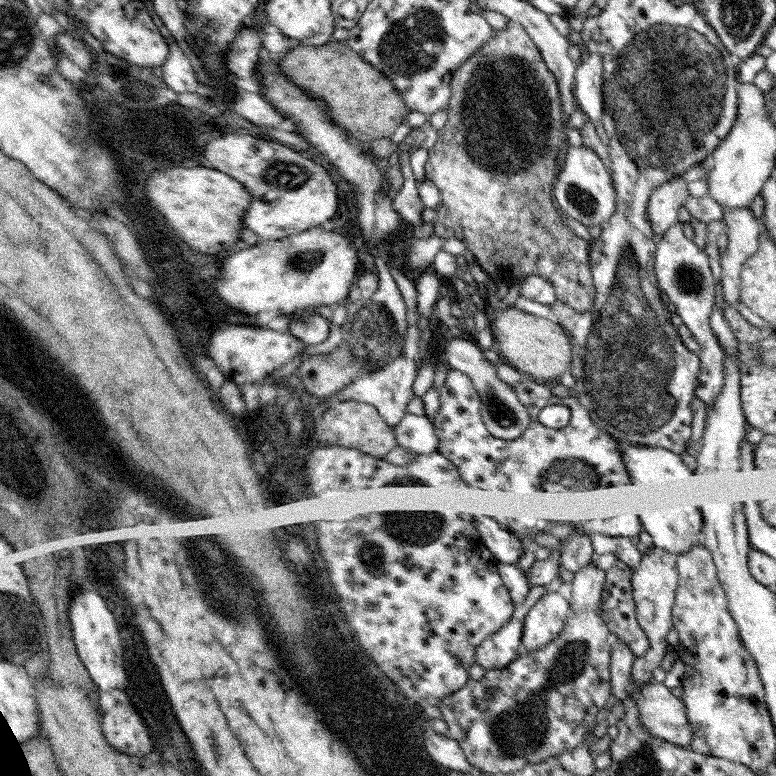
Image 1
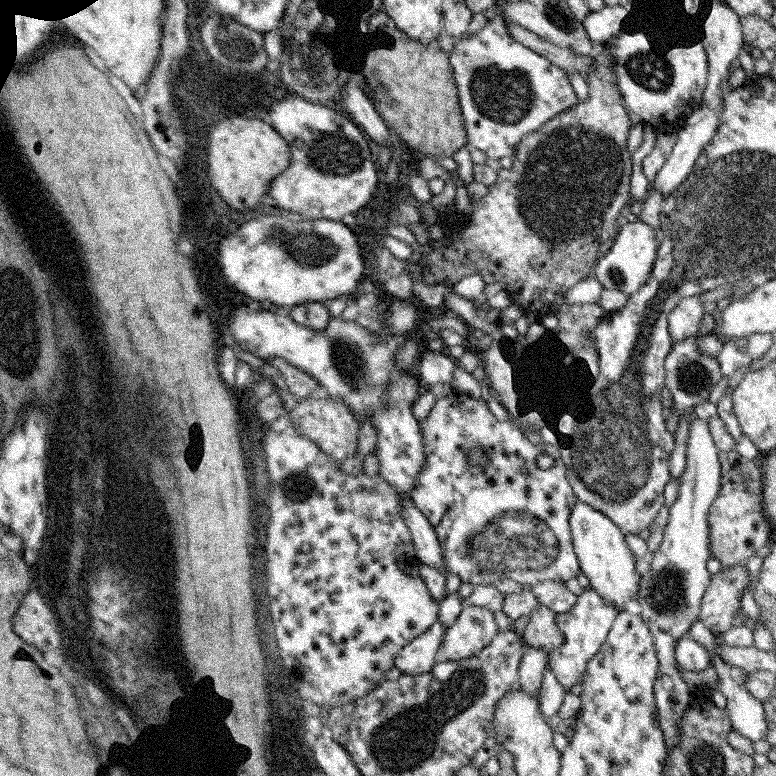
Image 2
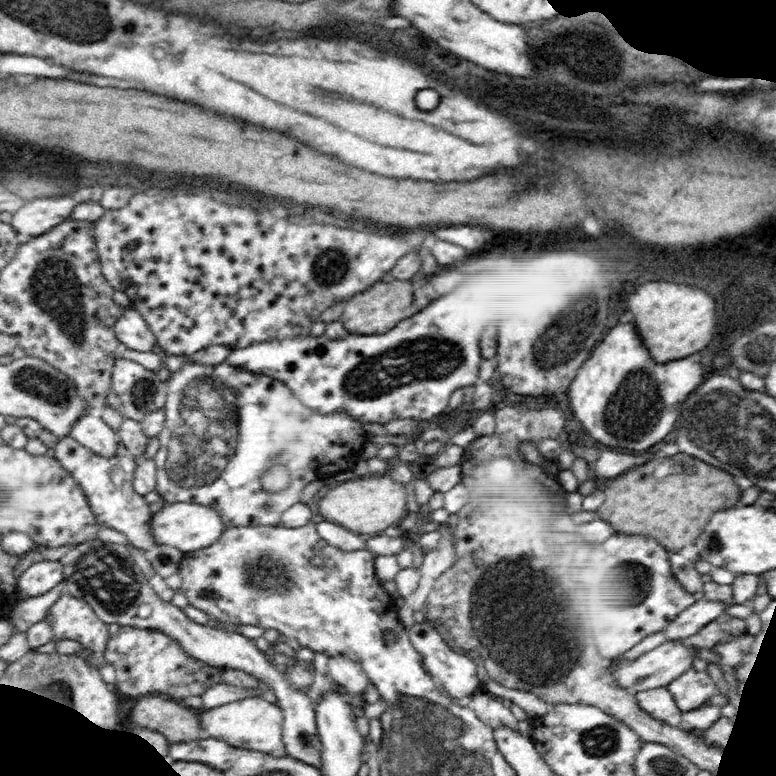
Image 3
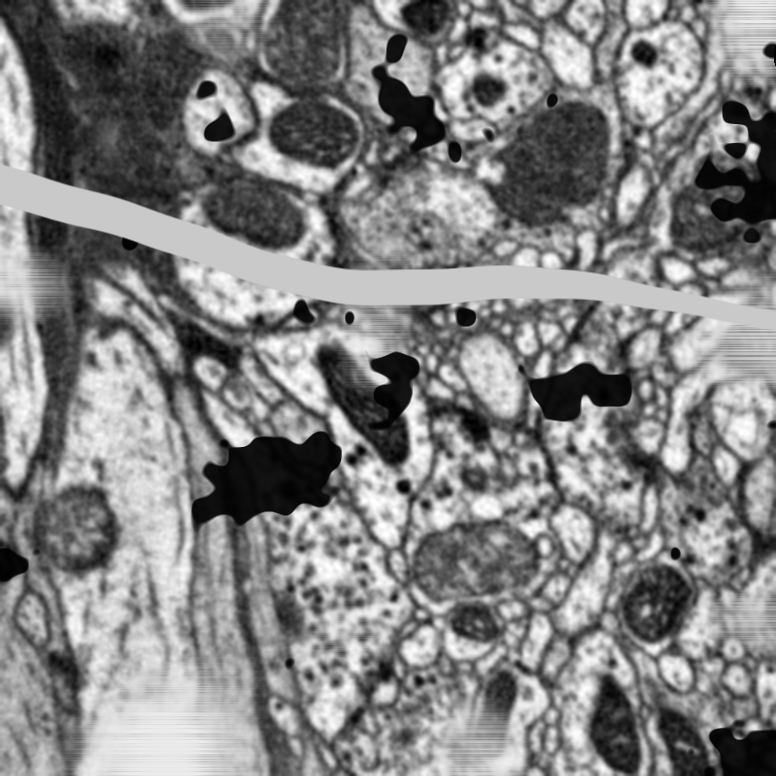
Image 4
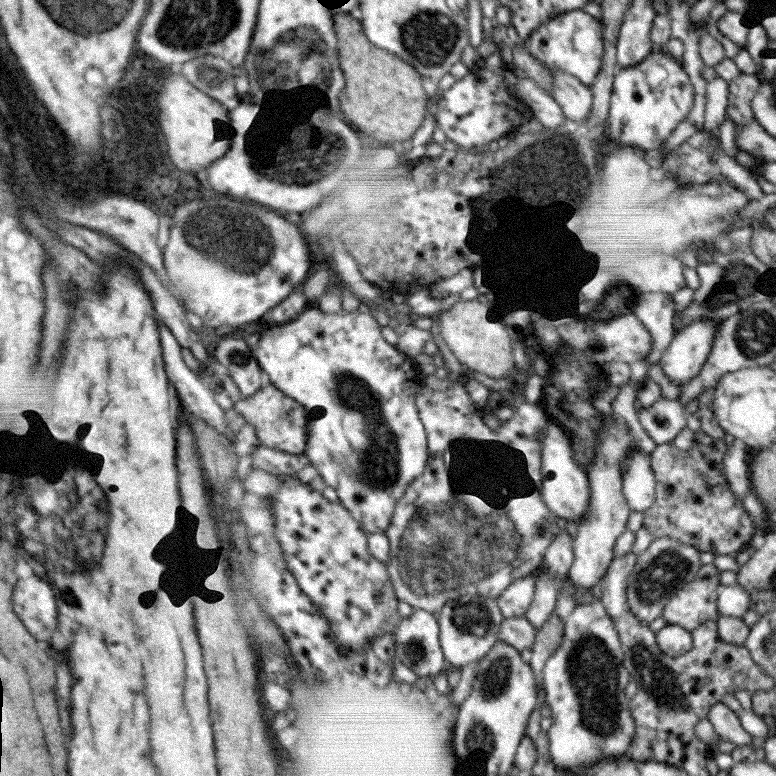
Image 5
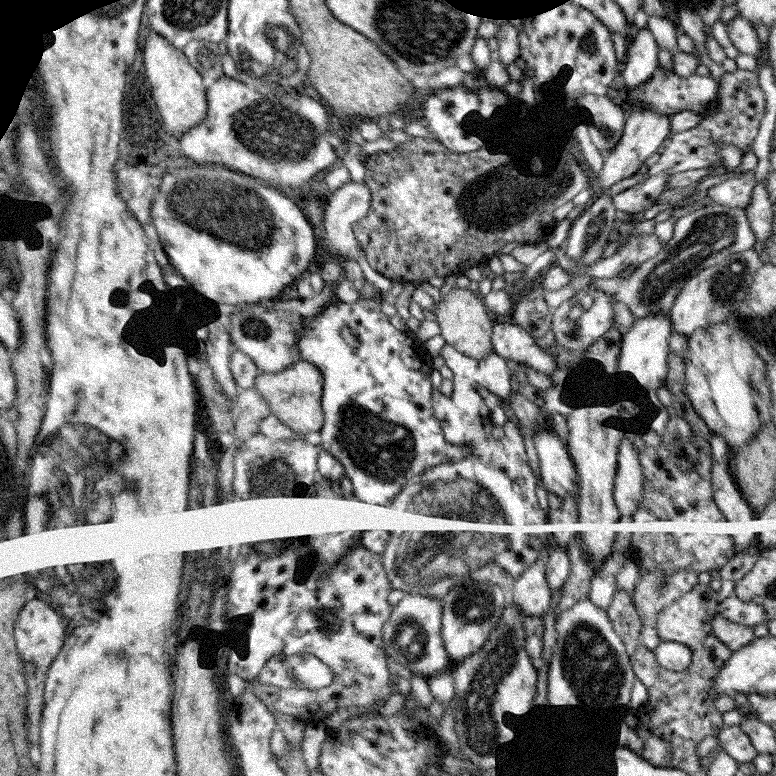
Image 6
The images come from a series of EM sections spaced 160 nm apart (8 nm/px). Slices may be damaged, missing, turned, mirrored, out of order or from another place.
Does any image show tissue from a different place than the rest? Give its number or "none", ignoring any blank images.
none

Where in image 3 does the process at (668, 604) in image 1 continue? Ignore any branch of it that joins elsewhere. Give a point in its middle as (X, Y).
(106, 482)

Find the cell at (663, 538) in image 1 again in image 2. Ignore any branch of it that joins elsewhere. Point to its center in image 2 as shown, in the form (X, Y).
(605, 557)

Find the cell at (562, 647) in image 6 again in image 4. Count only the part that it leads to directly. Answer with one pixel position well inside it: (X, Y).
(604, 760)

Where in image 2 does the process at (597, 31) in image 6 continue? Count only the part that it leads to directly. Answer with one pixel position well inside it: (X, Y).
(601, 26)

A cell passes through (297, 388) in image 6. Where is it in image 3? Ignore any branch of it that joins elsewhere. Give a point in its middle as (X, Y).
(385, 306)

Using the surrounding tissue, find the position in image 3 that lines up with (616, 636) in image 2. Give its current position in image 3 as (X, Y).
(77, 518)

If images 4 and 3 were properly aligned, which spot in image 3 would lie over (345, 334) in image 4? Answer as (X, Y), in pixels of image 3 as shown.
(467, 374)

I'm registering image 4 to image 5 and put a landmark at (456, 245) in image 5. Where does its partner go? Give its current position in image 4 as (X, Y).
(463, 229)

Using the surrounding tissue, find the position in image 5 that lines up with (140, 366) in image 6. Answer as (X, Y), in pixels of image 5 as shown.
(127, 391)

